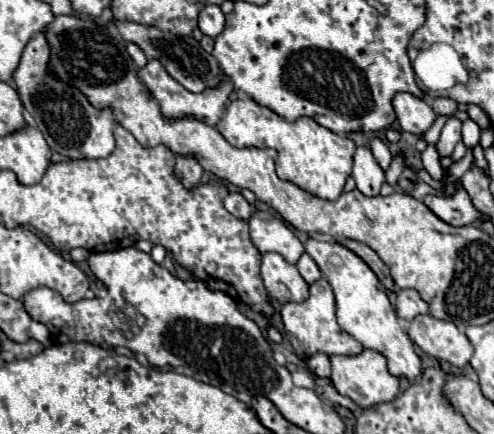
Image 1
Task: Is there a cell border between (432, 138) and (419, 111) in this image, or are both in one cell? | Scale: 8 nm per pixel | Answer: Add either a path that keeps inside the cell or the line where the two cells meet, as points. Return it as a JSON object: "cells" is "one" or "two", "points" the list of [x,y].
{"cells":"two","points":[[421,137],[434,124],[437,116]]}

